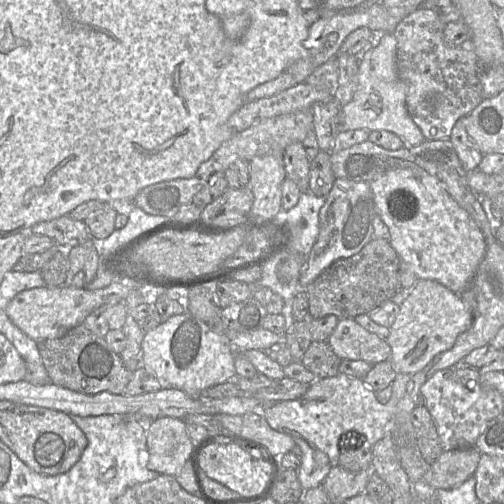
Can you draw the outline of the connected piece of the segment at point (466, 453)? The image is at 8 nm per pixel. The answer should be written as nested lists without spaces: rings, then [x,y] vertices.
[[[475,447],[443,450],[427,467],[424,481],[432,489],[452,489],[475,474],[481,452]]]

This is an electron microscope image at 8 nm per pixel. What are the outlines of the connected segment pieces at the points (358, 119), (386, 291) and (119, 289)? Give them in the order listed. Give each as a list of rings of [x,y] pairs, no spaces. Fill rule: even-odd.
[[[393,33],[384,34],[375,47],[364,53],[359,61],[358,87],[354,97],[339,110],[339,132],[355,129],[366,129],[369,132],[386,130],[400,137],[407,149],[425,141],[422,131],[408,113],[407,84],[398,75],[396,59],[397,40]]]
[[[373,237],[357,254],[333,262],[332,265],[304,289],[308,296],[310,318],[320,319],[328,315],[335,315],[339,319],[343,319],[369,314],[385,301],[391,300],[400,290],[400,261],[399,256],[388,240]]]
[[[118,279],[105,288],[88,290],[69,286],[39,287],[18,293],[7,305],[6,314],[11,322],[35,342],[60,338],[82,324],[86,317],[104,304],[124,304],[134,283]]]

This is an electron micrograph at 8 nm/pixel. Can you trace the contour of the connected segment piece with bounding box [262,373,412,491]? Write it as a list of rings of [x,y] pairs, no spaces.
[[[338,373],[332,377],[316,379],[298,399],[279,401],[263,407],[262,415],[269,426],[292,437],[301,449],[301,465],[297,472],[304,491],[320,486],[330,470],[338,465],[342,434],[346,433],[346,437],[358,437],[348,444],[354,443],[357,448],[362,447],[362,442],[365,444],[366,441],[373,446],[384,436],[392,425],[397,404],[405,394],[411,375],[396,375],[391,384],[391,397],[386,404],[378,402],[375,392],[362,379]]]

